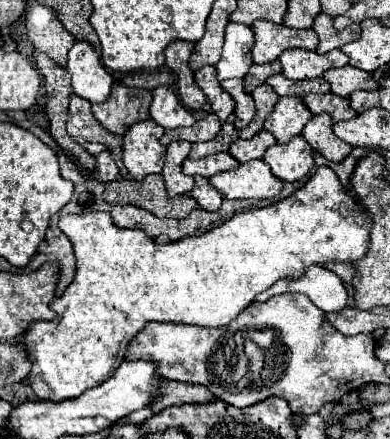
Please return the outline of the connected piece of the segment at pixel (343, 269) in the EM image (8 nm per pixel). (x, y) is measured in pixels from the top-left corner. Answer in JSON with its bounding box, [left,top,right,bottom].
[322,262,354,283]

